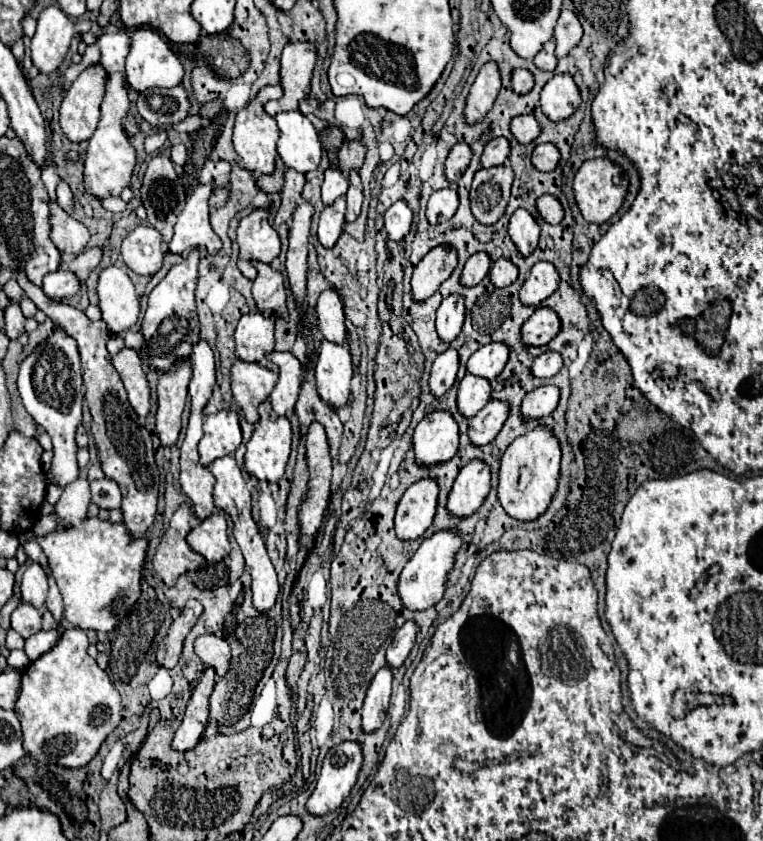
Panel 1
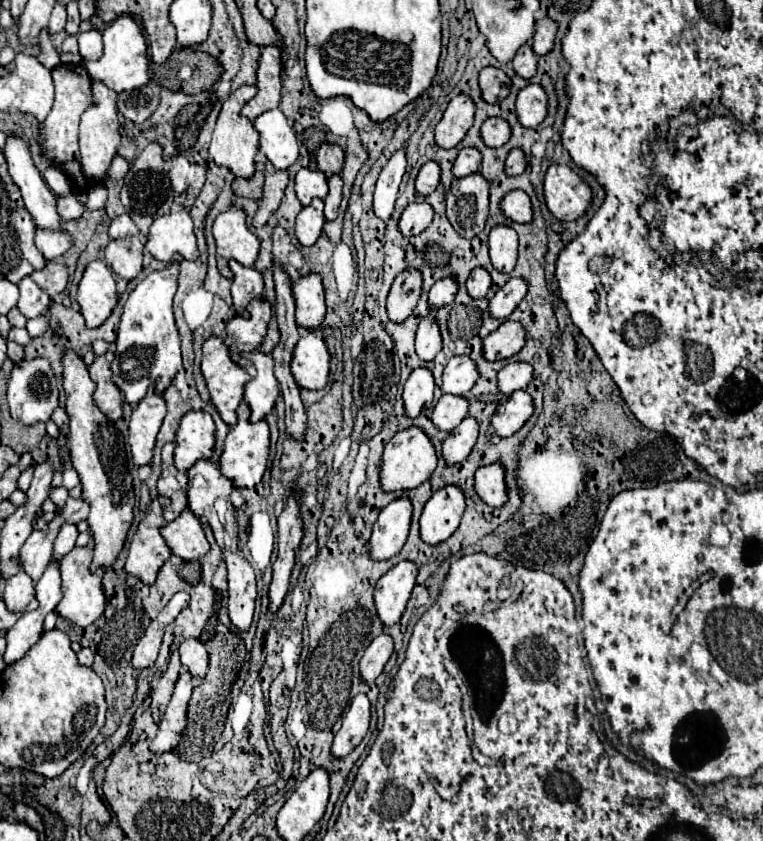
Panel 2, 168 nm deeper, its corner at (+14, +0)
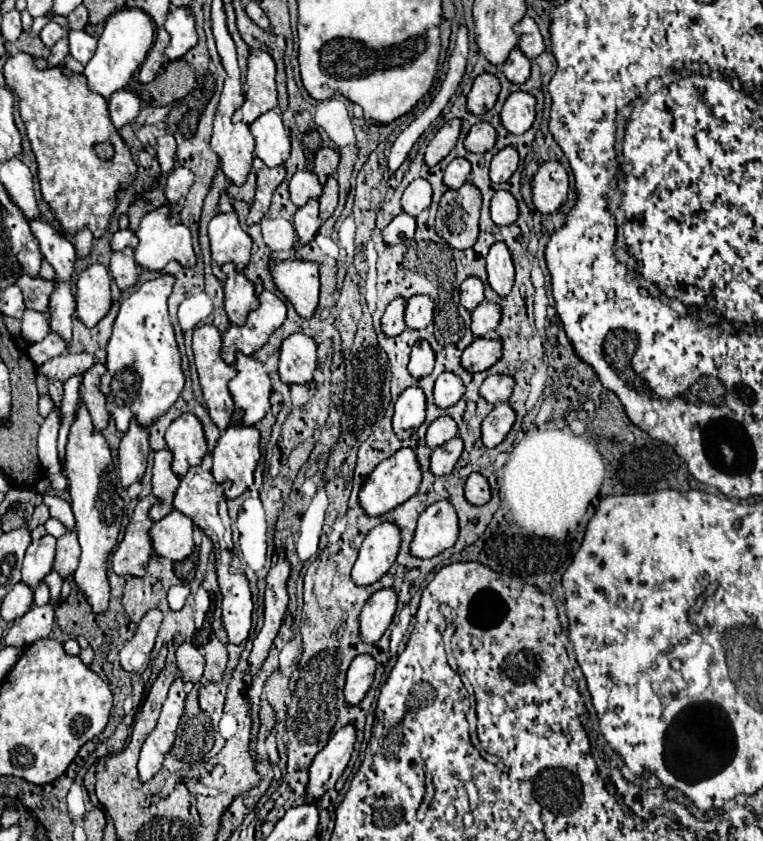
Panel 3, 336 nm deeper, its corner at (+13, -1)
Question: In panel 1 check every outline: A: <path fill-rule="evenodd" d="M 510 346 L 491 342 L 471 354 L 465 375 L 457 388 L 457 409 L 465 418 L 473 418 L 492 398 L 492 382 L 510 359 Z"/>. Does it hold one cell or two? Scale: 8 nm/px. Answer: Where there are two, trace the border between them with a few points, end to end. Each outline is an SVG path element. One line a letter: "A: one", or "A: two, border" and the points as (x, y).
A: two, border (466, 372), (486, 377), (492, 381)

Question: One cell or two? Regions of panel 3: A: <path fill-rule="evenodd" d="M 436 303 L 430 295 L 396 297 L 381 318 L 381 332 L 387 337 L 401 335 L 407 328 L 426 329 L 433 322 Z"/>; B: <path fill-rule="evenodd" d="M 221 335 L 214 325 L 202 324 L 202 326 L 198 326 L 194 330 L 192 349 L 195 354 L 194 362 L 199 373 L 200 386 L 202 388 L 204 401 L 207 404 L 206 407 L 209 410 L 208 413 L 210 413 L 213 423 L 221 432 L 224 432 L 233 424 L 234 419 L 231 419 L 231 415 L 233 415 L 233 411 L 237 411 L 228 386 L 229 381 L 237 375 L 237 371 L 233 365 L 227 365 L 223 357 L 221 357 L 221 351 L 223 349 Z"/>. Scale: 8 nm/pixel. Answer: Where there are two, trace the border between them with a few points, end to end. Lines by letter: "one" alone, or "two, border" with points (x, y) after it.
A: two, border (408, 297), (404, 309), (404, 322), (408, 327)
B: one

